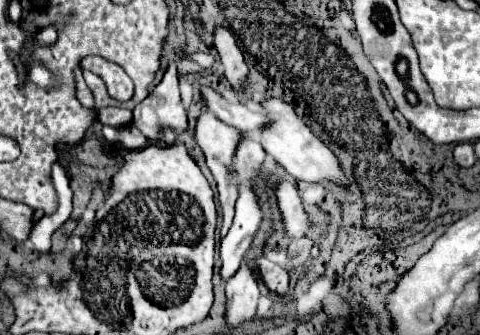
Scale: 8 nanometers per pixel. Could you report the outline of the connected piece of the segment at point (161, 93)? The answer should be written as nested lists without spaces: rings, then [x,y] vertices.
[[[170,61],[162,81],[154,91],[134,107],[134,125],[148,137],[158,139],[158,129],[162,125],[172,129],[186,129],[186,109],[180,101],[176,61]]]

